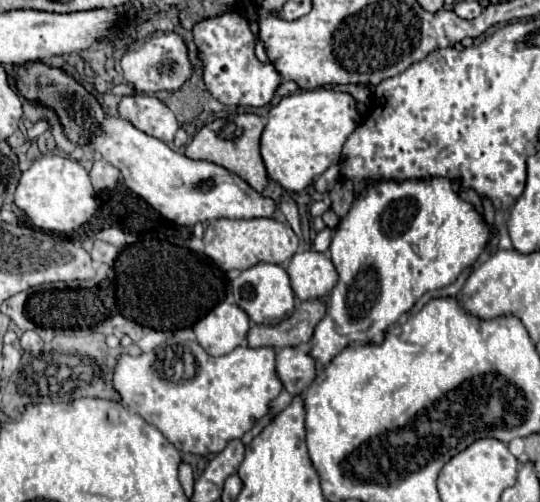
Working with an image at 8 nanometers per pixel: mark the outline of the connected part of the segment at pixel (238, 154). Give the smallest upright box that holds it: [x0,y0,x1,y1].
[186,113,268,193]

